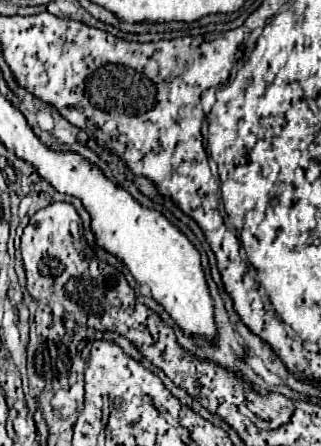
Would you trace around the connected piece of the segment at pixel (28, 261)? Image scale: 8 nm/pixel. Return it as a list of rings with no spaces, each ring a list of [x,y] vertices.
[[[52,202],[38,210],[24,228],[20,250],[30,294],[52,294],[56,286],[64,286],[64,282],[72,282],[72,278],[80,278],[80,274],[84,274],[84,250],[74,248],[70,234],[72,220],[80,220],[72,204]]]

